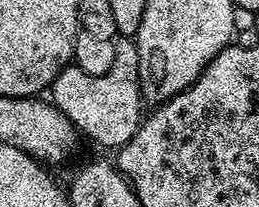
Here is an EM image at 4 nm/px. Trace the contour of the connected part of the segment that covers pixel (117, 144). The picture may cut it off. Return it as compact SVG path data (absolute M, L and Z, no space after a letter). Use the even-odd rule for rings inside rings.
M119 37L114 42L112 66L102 76L88 76L88 72L84 72L76 64L64 67L54 78L53 84L48 88L48 94L51 94L49 97L52 99L52 104L55 108L64 116L68 116L68 120L72 123L75 130L78 131L79 135L86 137L87 134L98 146L121 148L125 142L132 140L132 136L137 132L139 126L142 125L144 117L144 109L142 110L144 99L138 85L137 45L131 39Z

